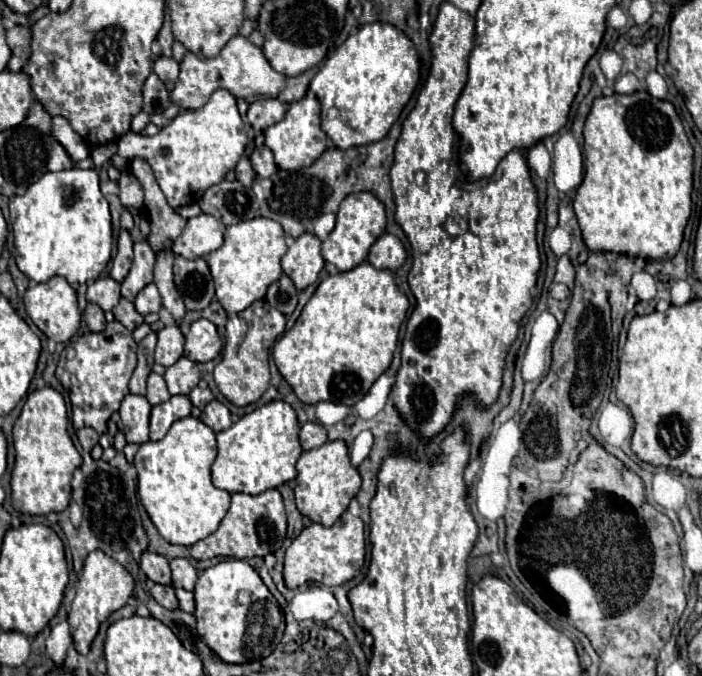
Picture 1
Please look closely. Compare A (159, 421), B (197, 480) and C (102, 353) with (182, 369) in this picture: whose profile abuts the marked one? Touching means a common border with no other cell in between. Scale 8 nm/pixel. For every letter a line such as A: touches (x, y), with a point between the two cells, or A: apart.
A: touches (179, 394)
B: apart
C: apart

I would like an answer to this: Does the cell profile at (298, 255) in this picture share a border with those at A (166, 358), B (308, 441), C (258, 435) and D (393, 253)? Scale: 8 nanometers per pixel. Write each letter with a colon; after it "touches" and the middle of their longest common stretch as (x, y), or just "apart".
A: apart
B: apart
C: apart
D: apart

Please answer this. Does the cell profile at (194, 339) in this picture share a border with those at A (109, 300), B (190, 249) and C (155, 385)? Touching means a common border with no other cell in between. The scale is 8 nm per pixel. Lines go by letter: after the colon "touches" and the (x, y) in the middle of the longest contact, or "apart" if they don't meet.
A: apart
B: apart
C: apart

